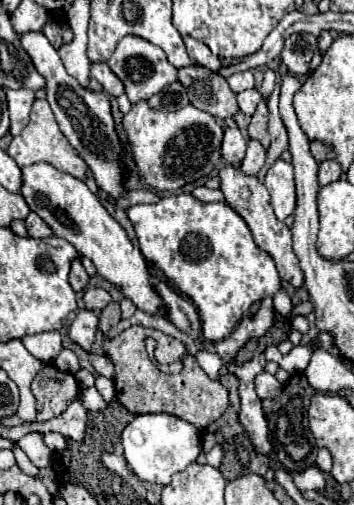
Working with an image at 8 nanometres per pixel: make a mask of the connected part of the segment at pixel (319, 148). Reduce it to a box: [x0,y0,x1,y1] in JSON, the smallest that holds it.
[312,141,336,161]

